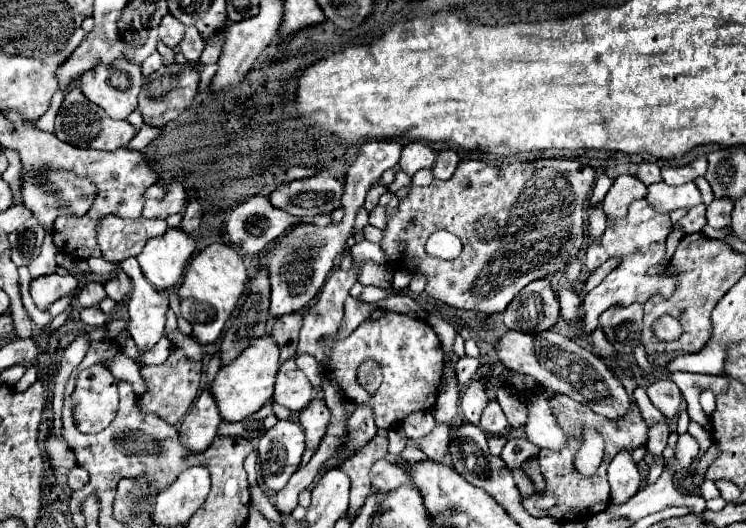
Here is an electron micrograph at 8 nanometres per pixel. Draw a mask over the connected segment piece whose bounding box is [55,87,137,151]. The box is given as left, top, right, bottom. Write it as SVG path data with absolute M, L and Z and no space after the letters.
M75 87L67 93L59 115L55 119L55 135L61 141L67 141L75 147L89 147L89 149L105 149L105 151L115 151L125 147L133 137L135 137L135 127L127 121L115 121L111 119L103 109L99 109L97 105L93 105L91 101L87 101L87 97L83 97L81 89Z

